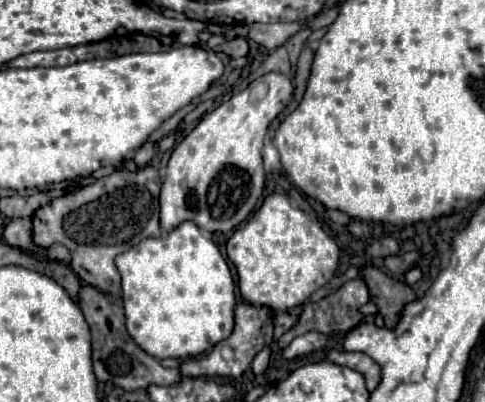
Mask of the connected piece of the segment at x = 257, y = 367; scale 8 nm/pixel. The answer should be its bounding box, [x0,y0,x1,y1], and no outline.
[251,346,270,374]

